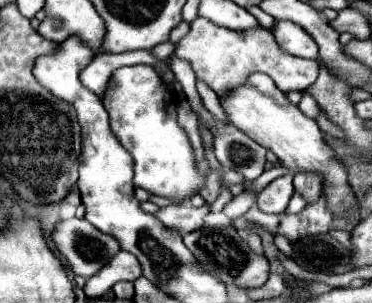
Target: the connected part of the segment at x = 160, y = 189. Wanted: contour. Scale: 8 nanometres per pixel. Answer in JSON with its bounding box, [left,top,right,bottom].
[103,64,203,200]

